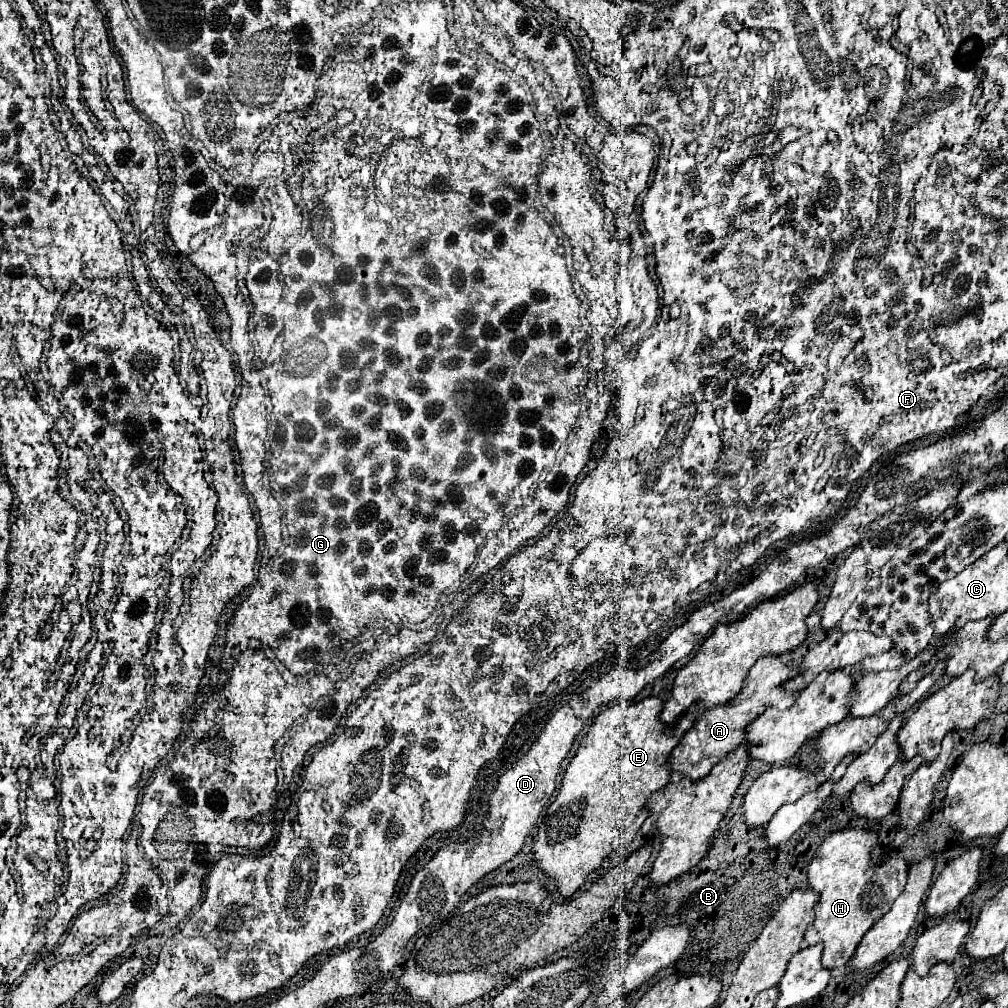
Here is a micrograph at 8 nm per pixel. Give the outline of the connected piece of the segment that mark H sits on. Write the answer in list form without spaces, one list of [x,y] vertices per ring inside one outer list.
[[[844,829],[830,833],[818,853],[806,867],[808,887],[820,893],[820,901],[816,905],[816,919],[806,929],[804,941],[808,945],[822,943],[822,965],[826,969],[844,967],[854,949],[862,941],[864,933],[890,911],[894,899],[904,891],[908,869],[904,859],[890,859],[882,865],[870,865],[870,851],[878,845],[878,835],[864,829]]]

